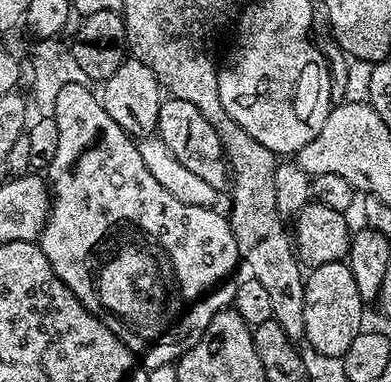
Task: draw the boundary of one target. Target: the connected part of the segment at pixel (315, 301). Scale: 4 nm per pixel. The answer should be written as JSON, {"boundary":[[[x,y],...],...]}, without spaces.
{"boundary":[[[348,261],[328,262],[312,267],[305,278],[305,303],[303,304],[304,341],[323,356],[341,358],[351,348],[351,340],[362,333],[361,306],[363,299],[355,284]]]}

